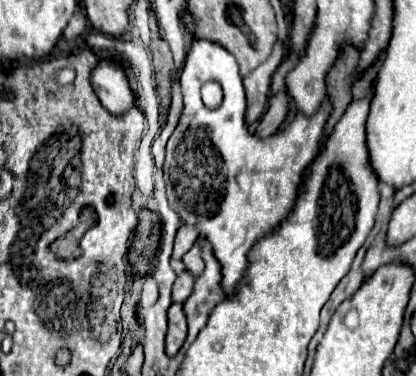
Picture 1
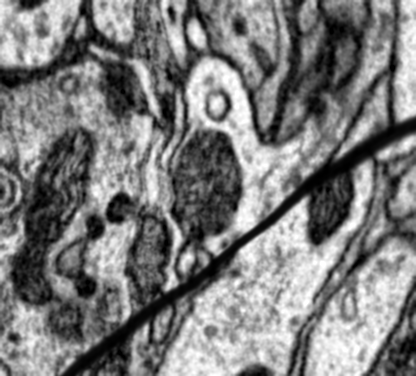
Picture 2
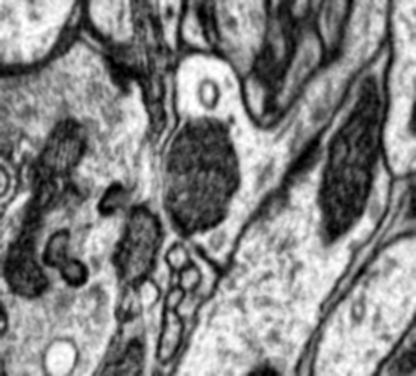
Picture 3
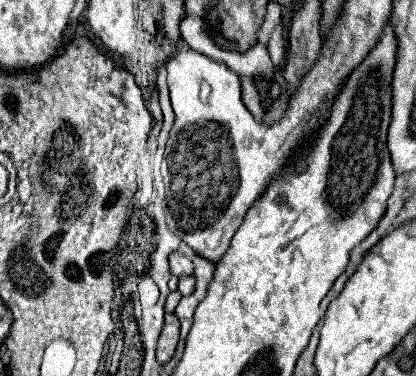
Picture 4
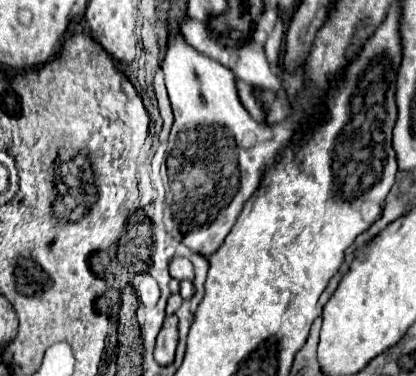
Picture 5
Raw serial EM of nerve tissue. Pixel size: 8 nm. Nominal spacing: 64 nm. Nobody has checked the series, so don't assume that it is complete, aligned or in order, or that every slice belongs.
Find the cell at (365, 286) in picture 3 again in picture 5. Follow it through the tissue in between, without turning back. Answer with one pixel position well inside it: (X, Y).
(381, 297)

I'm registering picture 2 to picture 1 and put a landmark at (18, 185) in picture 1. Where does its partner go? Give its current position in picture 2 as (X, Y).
(25, 195)

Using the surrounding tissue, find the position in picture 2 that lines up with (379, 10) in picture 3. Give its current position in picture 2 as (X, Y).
(384, 17)

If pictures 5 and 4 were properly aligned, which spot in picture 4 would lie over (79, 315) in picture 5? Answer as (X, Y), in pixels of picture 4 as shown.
(79, 315)

